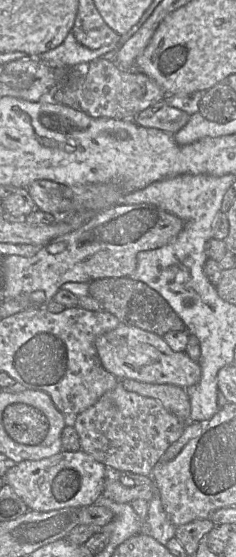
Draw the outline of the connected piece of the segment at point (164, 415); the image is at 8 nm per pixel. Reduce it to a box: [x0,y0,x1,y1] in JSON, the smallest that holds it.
[73,381,188,476]

